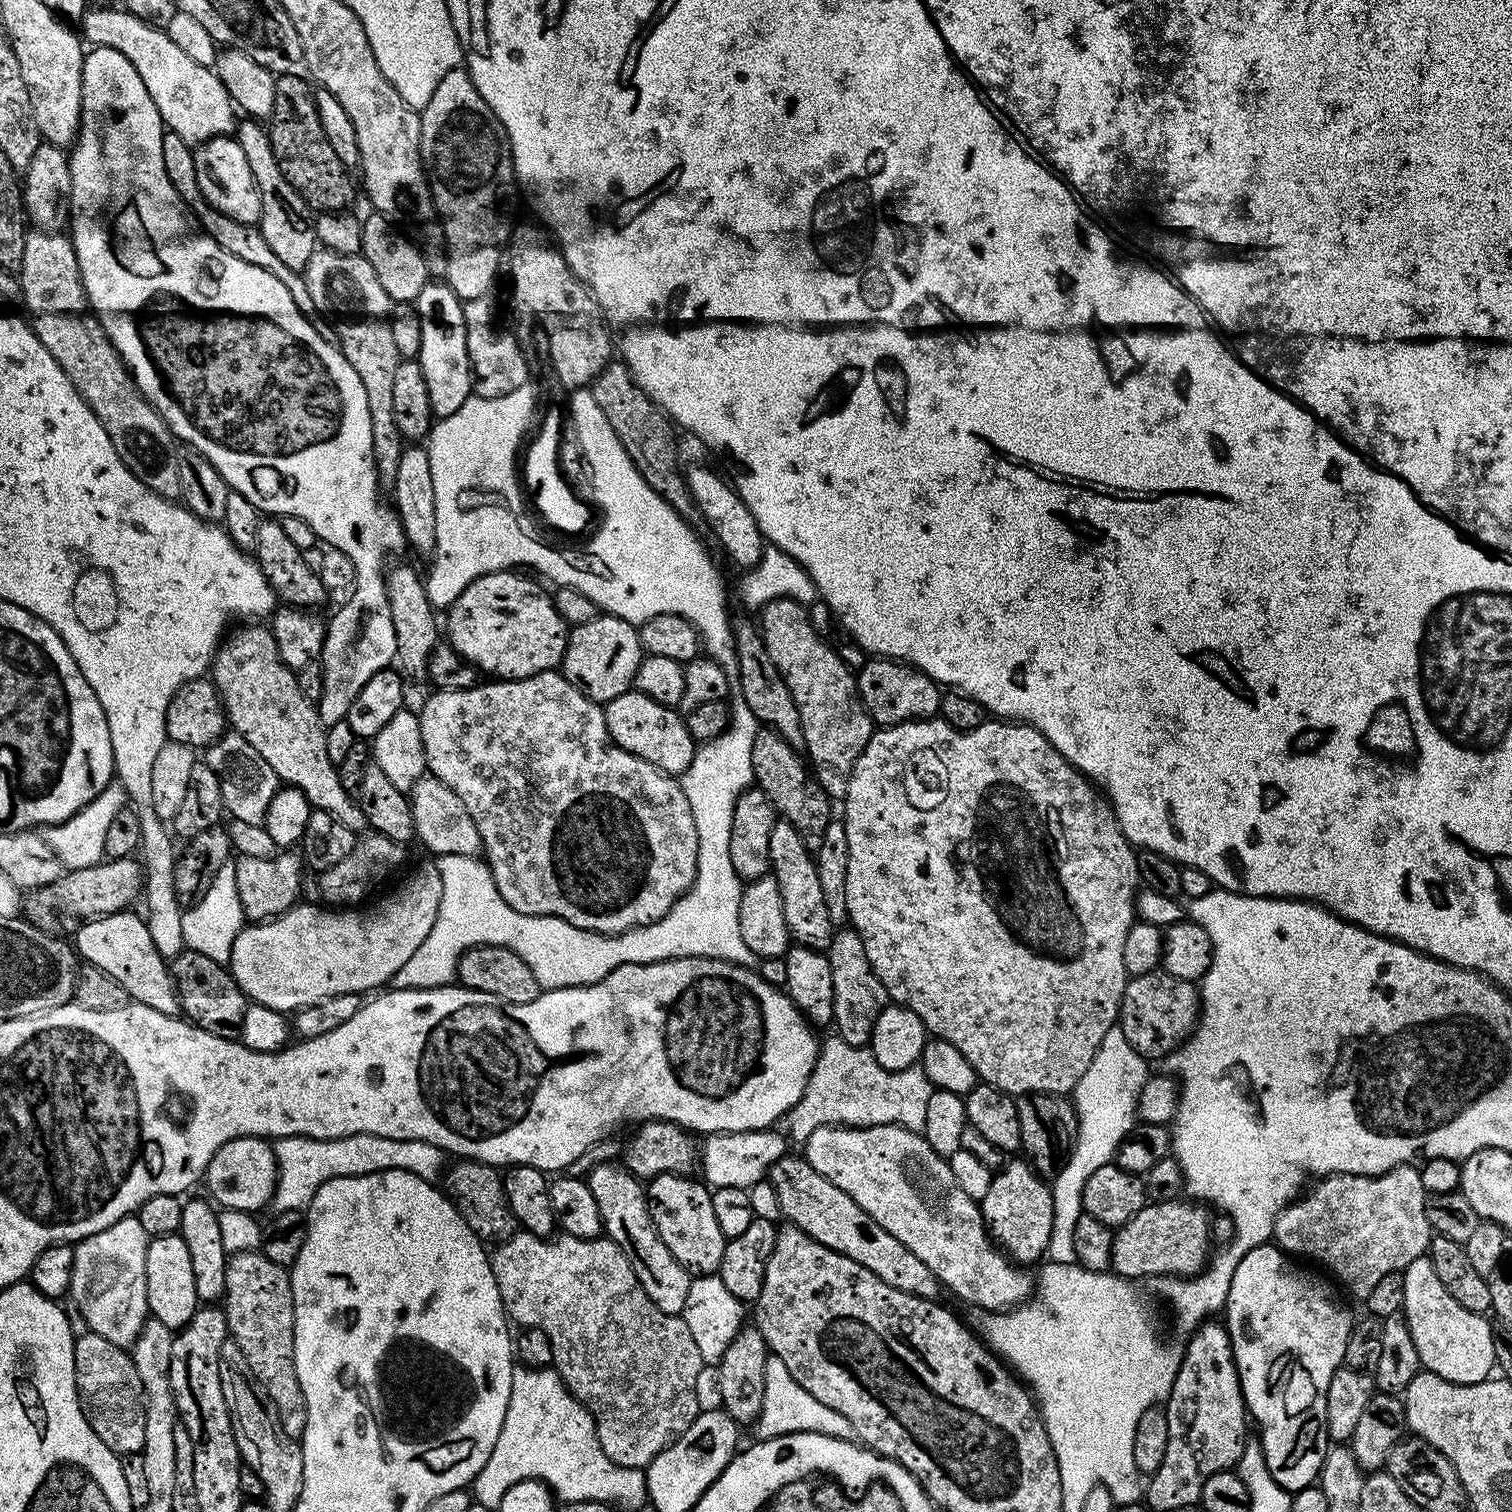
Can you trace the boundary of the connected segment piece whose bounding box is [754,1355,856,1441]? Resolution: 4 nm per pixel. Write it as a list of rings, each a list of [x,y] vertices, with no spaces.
[[[769,1355],[766,1362],[766,1376],[764,1378],[764,1397],[760,1407],[760,1415],[754,1421],[757,1437],[760,1440],[771,1440],[774,1436],[789,1436],[795,1432],[813,1432],[823,1436],[833,1436],[839,1440],[856,1440],[854,1426],[850,1426],[850,1421],[842,1418],[838,1410],[830,1410],[830,1406],[822,1406],[814,1394],[806,1394],[798,1382],[786,1370],[782,1363],[782,1358]]]

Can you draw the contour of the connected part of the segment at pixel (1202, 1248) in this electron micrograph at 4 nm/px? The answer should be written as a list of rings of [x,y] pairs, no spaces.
[[[1188,1198],[1175,1200],[1157,1200],[1145,1203],[1138,1214],[1131,1216],[1124,1224],[1112,1233],[1112,1249],[1110,1250],[1109,1265],[1117,1276],[1137,1278],[1136,1276],[1178,1276],[1187,1278],[1196,1276],[1203,1271],[1210,1259],[1208,1243],[1212,1240],[1212,1220],[1208,1217],[1209,1209],[1203,1203],[1193,1202]]]

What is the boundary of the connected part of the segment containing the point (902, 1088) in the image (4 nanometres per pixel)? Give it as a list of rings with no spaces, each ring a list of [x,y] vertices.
[[[823,1037],[816,1053],[816,1065],[806,1082],[802,1098],[786,1117],[786,1136],[794,1145],[807,1144],[810,1134],[819,1128],[847,1126],[869,1128],[879,1124],[897,1124],[911,1132],[923,1133],[926,1106],[934,1086],[919,1066],[899,1068],[892,1072],[876,1061],[867,1047],[850,1046],[842,1037]]]

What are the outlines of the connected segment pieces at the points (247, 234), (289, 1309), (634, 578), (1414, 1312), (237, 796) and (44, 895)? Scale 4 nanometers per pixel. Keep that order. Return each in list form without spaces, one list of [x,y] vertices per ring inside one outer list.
[[[165,131],[162,138],[162,166],[166,170],[166,178],[170,178],[170,186],[174,186],[174,190],[180,195],[180,201],[194,217],[195,223],[209,238],[218,242],[218,246],[222,250],[226,250],[226,254],[234,254],[234,258],[242,258],[242,262],[246,262],[250,266],[258,266],[262,270],[274,274],[274,278],[278,278],[278,282],[282,282],[282,286],[286,286],[286,290],[290,290],[290,298],[294,298],[294,306],[298,306],[298,310],[310,322],[310,326],[314,326],[314,330],[318,330],[318,334],[326,342],[336,344],[336,331],[332,329],[331,322],[318,310],[318,306],[314,306],[310,289],[306,287],[303,275],[290,270],[290,266],[286,266],[279,260],[278,254],[274,254],[274,250],[270,250],[266,238],[262,238],[259,227],[238,222],[208,205],[202,190],[198,186],[198,178],[194,170],[195,157],[193,145],[188,144],[182,138],[178,138],[178,134]]]
[[[263,1251],[234,1252],[226,1266],[226,1286],[222,1301],[228,1335],[242,1346],[254,1378],[266,1386],[266,1394],[280,1415],[282,1430],[293,1438],[303,1437],[306,1430],[306,1398],[294,1366],[294,1298],[289,1269],[270,1262]]]
[[[528,383],[523,384],[518,390],[514,390],[514,394],[506,394],[502,398],[482,398],[475,394],[468,397],[466,402],[462,402],[462,406],[454,414],[437,419],[432,425],[431,432],[426,437],[426,449],[430,460],[431,477],[434,482],[434,511],[437,515],[437,542],[434,555],[431,557],[432,569],[429,570],[428,576],[426,572],[426,579],[424,580],[424,589],[428,591],[428,597],[430,602],[434,606],[440,606],[443,602],[444,596],[447,598],[455,598],[458,594],[462,594],[462,590],[466,590],[466,586],[470,586],[470,582],[474,582],[480,576],[484,576],[487,572],[499,572],[501,570],[511,569],[513,566],[520,566],[516,564],[529,564],[532,568],[537,568],[544,576],[549,576],[553,580],[553,585],[563,586],[565,588],[573,588],[578,590],[582,594],[586,594],[586,598],[590,598],[596,603],[597,609],[603,610],[609,616],[617,616],[622,618],[626,622],[635,624],[637,626],[644,624],[650,618],[654,618],[658,614],[678,614],[682,618],[686,618],[694,625],[696,631],[700,634],[700,642],[703,651],[707,655],[711,656],[713,660],[716,660],[726,670],[728,677],[732,678],[736,676],[736,637],[734,635],[734,624],[730,619],[728,621],[728,596],[724,593],[724,580],[720,577],[720,572],[716,569],[716,564],[712,561],[710,553],[704,549],[704,544],[698,537],[692,533],[692,528],[687,519],[672,509],[665,500],[660,497],[649,484],[644,481],[642,474],[634,466],[634,462],[626,454],[626,450],[622,446],[622,442],[618,438],[618,434],[614,434],[614,430],[610,426],[610,422],[606,422],[606,414],[602,414],[602,410],[598,410],[598,402],[594,402],[591,391],[588,390],[576,390],[576,426],[580,428],[580,448],[584,448],[584,452],[572,452],[572,460],[568,460],[568,464],[560,464],[560,460],[552,460],[552,452],[544,452],[544,448],[536,448],[536,452],[524,452],[524,448],[528,448],[528,444],[532,444],[532,440],[528,440],[528,436],[524,436],[524,424],[526,423],[526,417],[532,416],[532,392],[528,392]]]
[[[1427,1255],[1414,1258],[1414,1262],[1406,1265],[1402,1271],[1402,1315],[1408,1324],[1410,1338],[1414,1338],[1421,1365],[1438,1378],[1455,1384],[1477,1384],[1489,1379],[1496,1362],[1493,1325],[1488,1325],[1484,1316],[1462,1310],[1462,1306],[1454,1302],[1454,1298],[1442,1286]]]
[[[233,732],[225,733],[208,746],[204,752],[206,763],[219,778],[222,786],[223,806],[231,819],[247,822],[251,825],[262,826],[269,810],[269,803],[276,796],[280,788],[280,781],[270,762],[263,758],[250,742],[246,742],[241,735]]]
[[[105,859],[94,866],[82,870],[68,870],[59,880],[44,888],[27,893],[22,904],[22,912],[37,926],[52,926],[56,920],[56,908],[68,916],[77,916],[77,921],[97,920],[100,916],[109,916],[115,912],[131,909],[132,899],[142,892],[142,864],[139,859]]]

